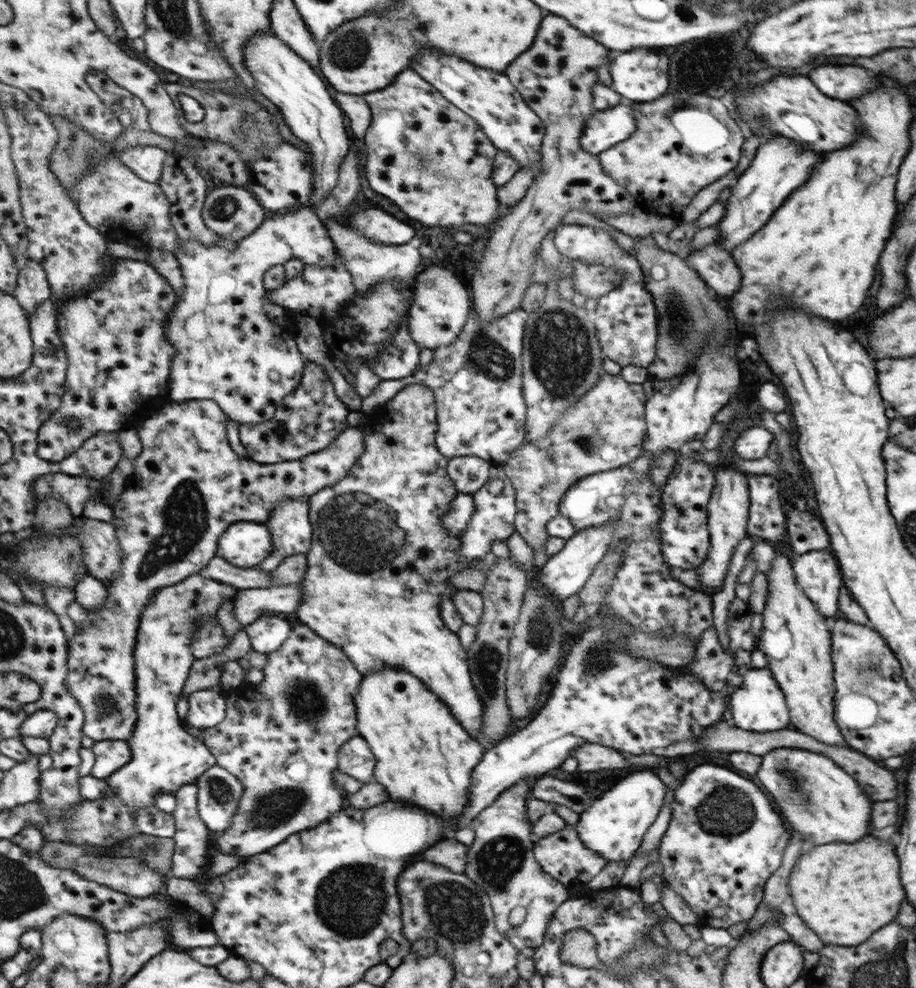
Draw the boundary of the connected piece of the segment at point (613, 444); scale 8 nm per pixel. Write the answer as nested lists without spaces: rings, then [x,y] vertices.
[[[602,374],[597,385],[582,397],[576,406],[572,406],[554,424],[549,436],[538,442],[524,441],[518,450],[510,454],[503,464],[506,476],[512,481],[516,493],[518,513],[513,523],[515,531],[533,548],[542,548],[550,537],[547,533],[548,523],[560,514],[566,492],[582,477],[618,469],[634,462],[643,454],[644,437],[646,437],[645,419],[646,394],[640,384],[628,383],[621,375]]]

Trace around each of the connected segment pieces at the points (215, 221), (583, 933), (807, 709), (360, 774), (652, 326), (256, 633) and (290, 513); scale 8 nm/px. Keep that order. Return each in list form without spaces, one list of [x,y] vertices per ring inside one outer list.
[[[226,184],[218,186],[207,196],[207,203],[203,212],[207,225],[218,235],[238,242],[256,233],[271,212],[256,198],[247,186],[234,186]]]
[[[585,928],[571,930],[564,935],[560,958],[564,964],[598,970],[605,968],[597,955],[596,940]]]
[[[784,553],[775,554],[770,570],[764,575],[769,585],[767,586],[766,604],[761,612],[763,629],[760,637],[756,638],[756,649],[764,652],[768,659],[767,667],[774,674],[781,689],[785,690],[793,719],[792,728],[808,734],[824,744],[846,747],[846,741],[834,720],[834,663],[830,660],[830,644],[832,642],[830,642],[830,630],[826,626],[824,615],[799,587],[793,562]]]
[[[360,734],[342,748],[340,762],[339,769],[346,774],[351,774],[360,782],[368,783],[374,780],[377,758],[369,742],[366,742]]]
[[[562,224],[556,227],[555,245],[568,259],[589,260],[602,265],[614,266],[623,272],[623,279],[612,292],[597,299],[594,317],[597,337],[601,339],[606,356],[622,367],[633,365],[648,368],[658,353],[660,326],[657,306],[653,294],[647,289],[645,274],[638,258],[623,249],[617,240],[602,227],[590,225]]]
[[[266,614],[245,630],[250,636],[253,649],[266,654],[282,649],[292,634],[293,625],[273,614]]]
[[[304,500],[280,502],[267,525],[273,531],[274,552],[258,568],[275,571],[288,557],[313,549],[311,504]]]

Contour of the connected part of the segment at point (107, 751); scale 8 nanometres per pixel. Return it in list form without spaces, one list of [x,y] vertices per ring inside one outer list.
[[[126,740],[97,741],[92,748],[96,754],[92,774],[96,778],[107,779],[134,758],[131,743]]]

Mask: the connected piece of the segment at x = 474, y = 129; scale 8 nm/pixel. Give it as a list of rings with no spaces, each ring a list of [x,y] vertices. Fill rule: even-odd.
[[[411,68],[403,70],[401,74],[386,89],[377,90],[373,93],[364,95],[372,113],[372,122],[368,132],[359,141],[359,148],[362,152],[362,164],[364,166],[365,179],[370,188],[386,196],[388,200],[392,200],[404,214],[410,216],[410,220],[420,220],[426,226],[447,226],[453,227],[460,224],[478,224],[485,225],[492,222],[497,216],[497,210],[500,208],[500,198],[497,194],[497,185],[493,178],[493,165],[496,162],[497,149],[496,146],[488,138],[485,131],[481,129],[481,125],[465,111],[458,108],[449,99],[444,98],[442,93],[432,83],[426,82],[421,75],[414,72]]]

